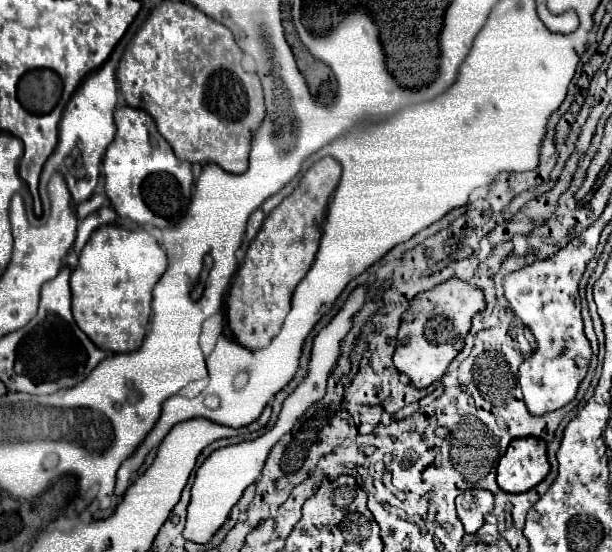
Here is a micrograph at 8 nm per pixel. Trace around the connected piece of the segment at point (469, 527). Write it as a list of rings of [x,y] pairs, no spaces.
[[[467,490],[457,496],[457,514],[467,534],[475,534],[483,526],[485,514],[493,510],[493,494],[487,490]]]

